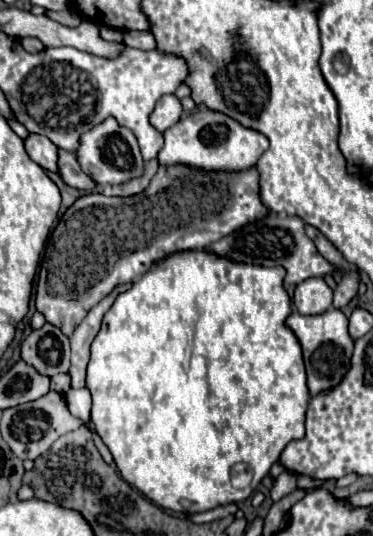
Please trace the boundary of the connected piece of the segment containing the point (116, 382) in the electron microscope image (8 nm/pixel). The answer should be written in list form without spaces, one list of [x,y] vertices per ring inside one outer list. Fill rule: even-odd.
[[[205,250],[185,252],[185,256],[169,256],[169,260],[163,260],[163,268],[151,268],[147,274],[143,274],[141,280],[133,282],[131,290],[117,296],[117,300],[105,314],[103,326],[91,344],[91,360],[87,366],[87,388],[93,396],[91,420],[97,428],[97,434],[111,450],[123,480],[137,488],[143,496],[153,500],[157,506],[179,514],[195,514],[213,510],[229,502],[247,500],[257,484],[269,474],[271,466],[279,460],[283,448],[291,440],[299,440],[301,436],[305,436],[303,422],[311,396],[307,390],[299,340],[289,328],[285,328],[285,318],[291,314],[291,302],[283,288],[283,276],[285,268],[281,266],[261,268],[249,264],[233,264],[229,260],[217,260],[217,256],[209,256],[209,252]],[[237,462],[245,462],[253,468],[253,482],[249,488],[235,490],[229,482],[229,470]]]

